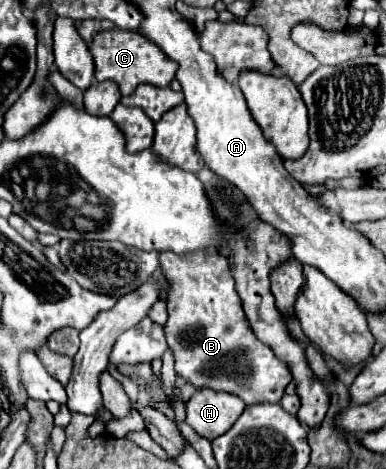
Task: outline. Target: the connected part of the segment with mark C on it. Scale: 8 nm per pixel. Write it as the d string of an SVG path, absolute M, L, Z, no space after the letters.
M115 28L115 30L99 32L99 34L95 34L93 42L89 44L89 50L95 60L95 78L99 82L113 80L119 86L121 96L131 94L143 82L153 84L153 86L169 86L177 72L177 62L167 58L157 44L153 44L147 36L143 36L141 32L135 32L135 30L117 30Z

